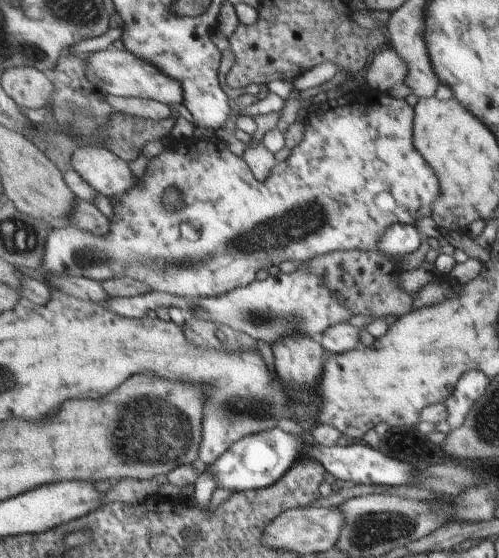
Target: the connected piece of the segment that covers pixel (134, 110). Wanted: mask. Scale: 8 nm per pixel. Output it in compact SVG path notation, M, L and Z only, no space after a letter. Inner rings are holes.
M110 95L106 99L116 112L122 112L127 118L139 116L141 118L161 120L162 118L169 118L171 114L171 108L169 108L169 105L160 103L155 99L118 97L117 95Z

